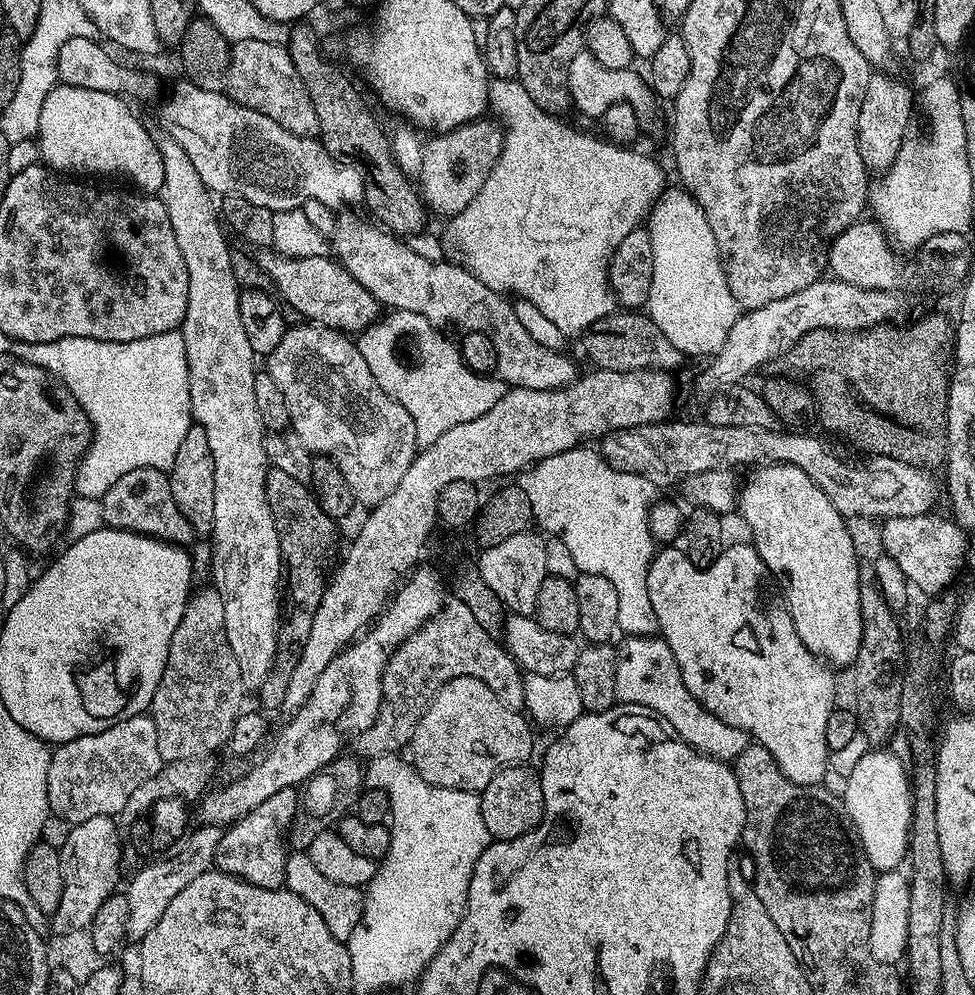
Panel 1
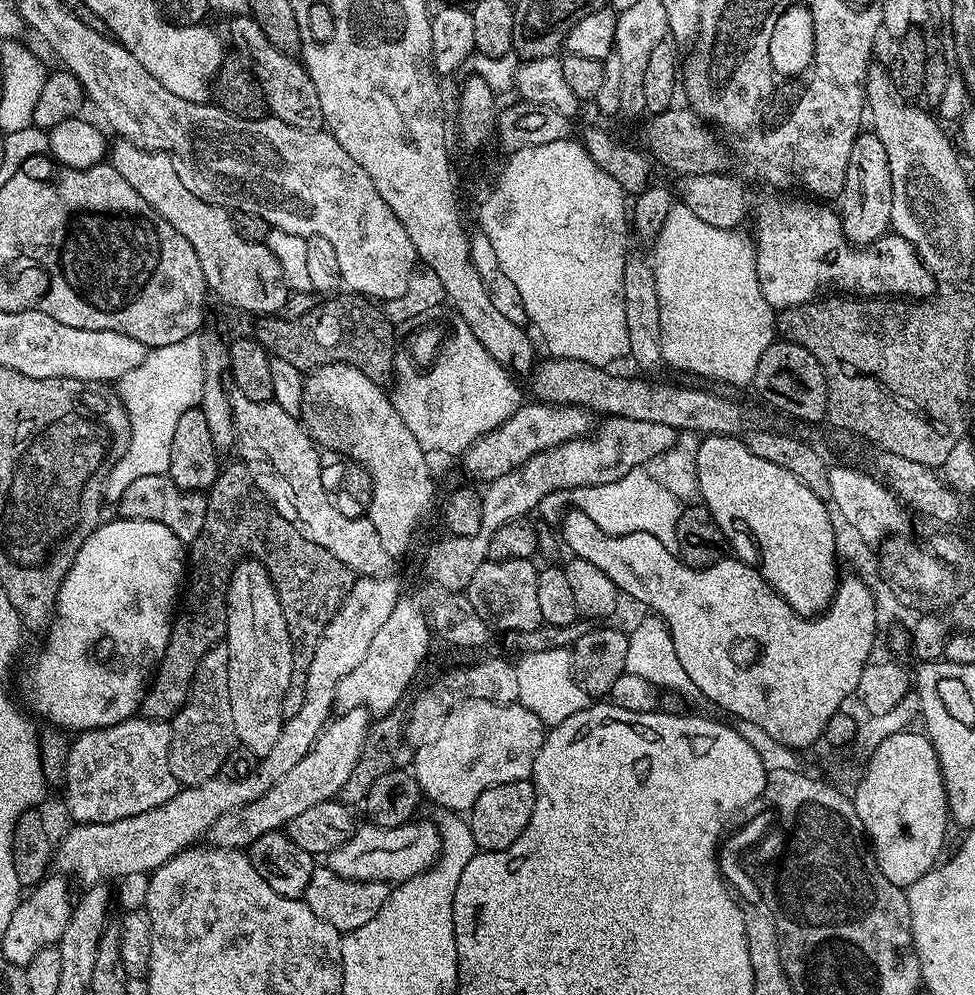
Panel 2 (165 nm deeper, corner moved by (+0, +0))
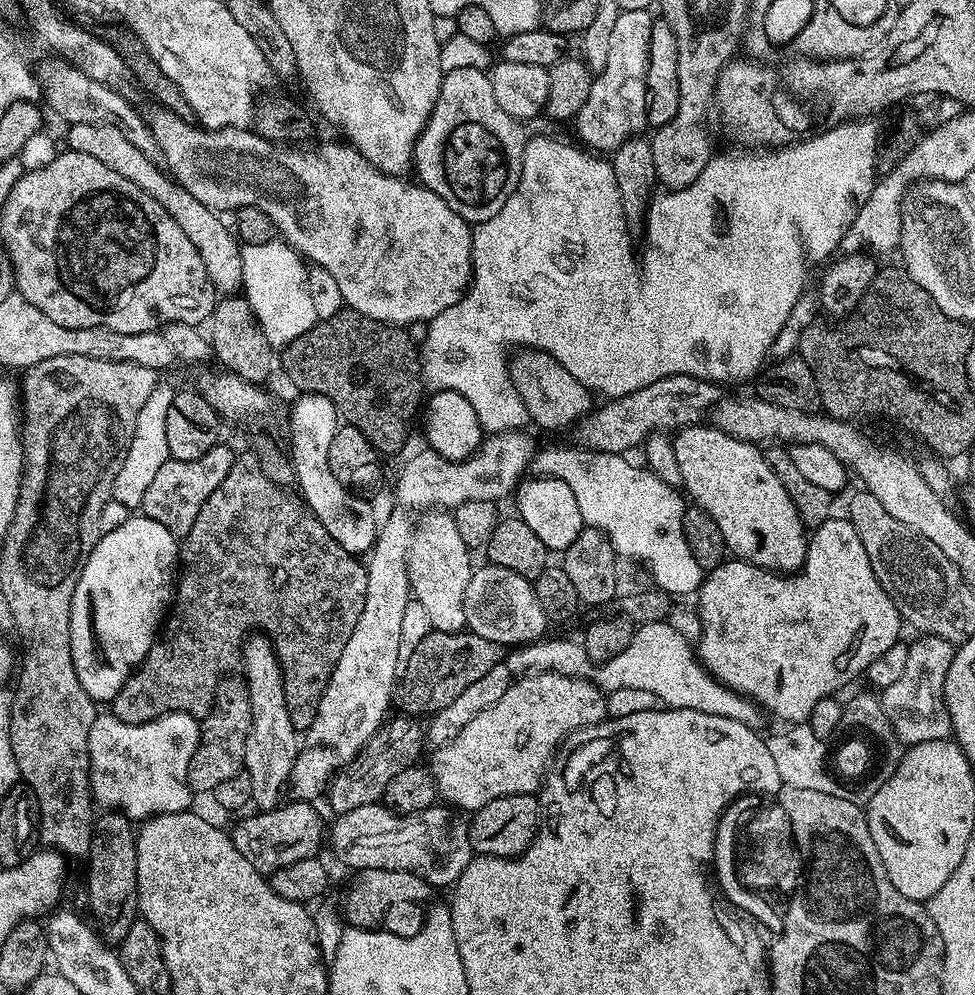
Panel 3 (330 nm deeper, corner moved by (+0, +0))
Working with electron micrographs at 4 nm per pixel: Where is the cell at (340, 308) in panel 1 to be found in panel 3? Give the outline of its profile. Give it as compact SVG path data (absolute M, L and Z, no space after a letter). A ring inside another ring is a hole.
M78 122L67 125L68 144L67 147L73 152L90 154L90 158L98 158L102 166L110 166L110 170L118 170L122 178L130 178L138 190L146 190L150 198L154 198L182 226L186 238L194 242L194 250L202 254L202 262L206 262L206 274L210 274L210 282L215 286L217 293L236 294L241 291L242 278L242 254L241 243L234 235L233 229L224 225L225 217L211 208L202 206L198 198L191 196L183 186L167 171L162 170L155 163L153 157L142 154L134 142L126 139L126 134L118 130L118 126L109 124L91 124L90 122Z

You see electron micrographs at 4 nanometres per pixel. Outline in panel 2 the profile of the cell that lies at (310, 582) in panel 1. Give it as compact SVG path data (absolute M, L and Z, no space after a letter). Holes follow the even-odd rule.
M243 462L235 463L223 465L220 477L206 493L205 525L188 548L186 596L183 595L173 619L170 642L157 664L150 689L141 697L138 710L143 719L169 721L188 700L196 664L213 645L221 643L225 635L224 600L228 578L240 558L253 556L256 559L253 561L259 562L274 582L286 614L292 639L292 667L296 670L308 669L326 626L358 579L330 550L302 538L260 493L248 467Z

